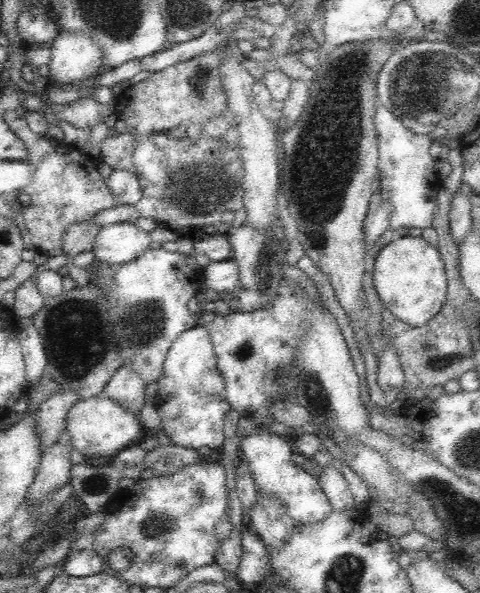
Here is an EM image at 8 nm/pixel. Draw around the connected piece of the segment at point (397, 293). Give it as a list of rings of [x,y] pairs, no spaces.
[[[396,235],[376,256],[373,269],[373,283],[383,307],[387,308],[399,321],[411,327],[421,327],[429,323],[441,311],[447,299],[448,283],[444,263],[436,244],[427,243],[423,236]]]

